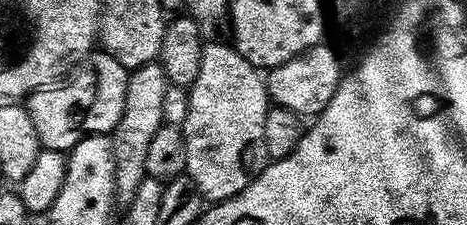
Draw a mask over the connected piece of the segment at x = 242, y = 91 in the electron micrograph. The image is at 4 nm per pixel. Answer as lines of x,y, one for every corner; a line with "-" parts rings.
215,41
206,46
201,71
189,86
187,114
181,120
185,135
185,155
187,156
186,176
193,179
199,194
207,203
218,203
236,197
253,178
269,164
265,147
265,115
269,108
267,83
264,74
239,53
234,44
222,45

